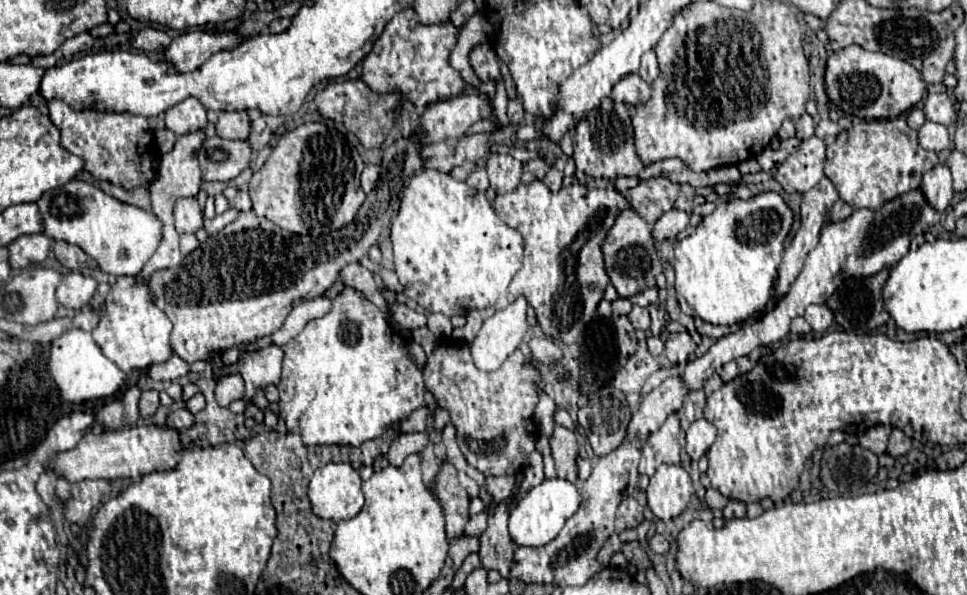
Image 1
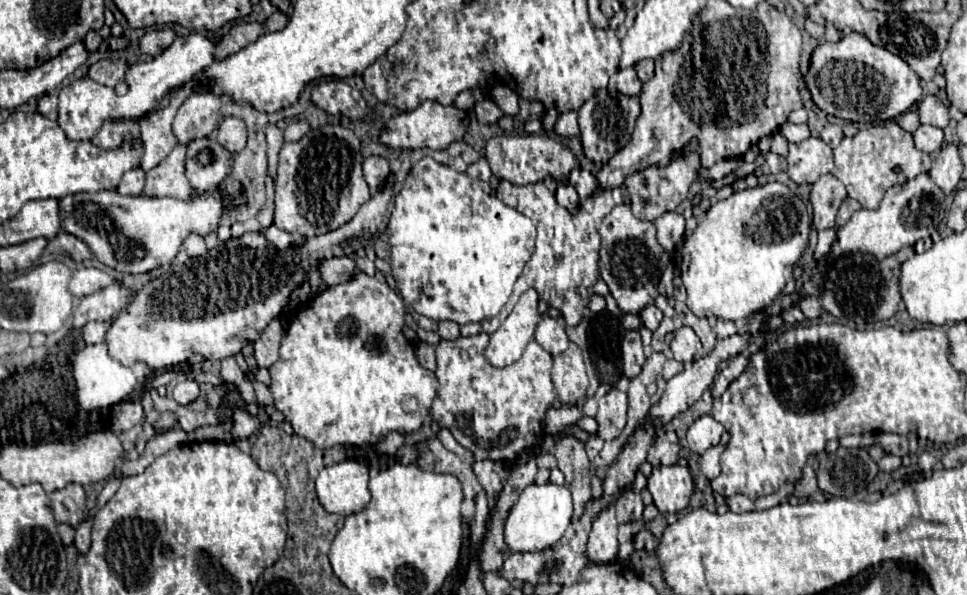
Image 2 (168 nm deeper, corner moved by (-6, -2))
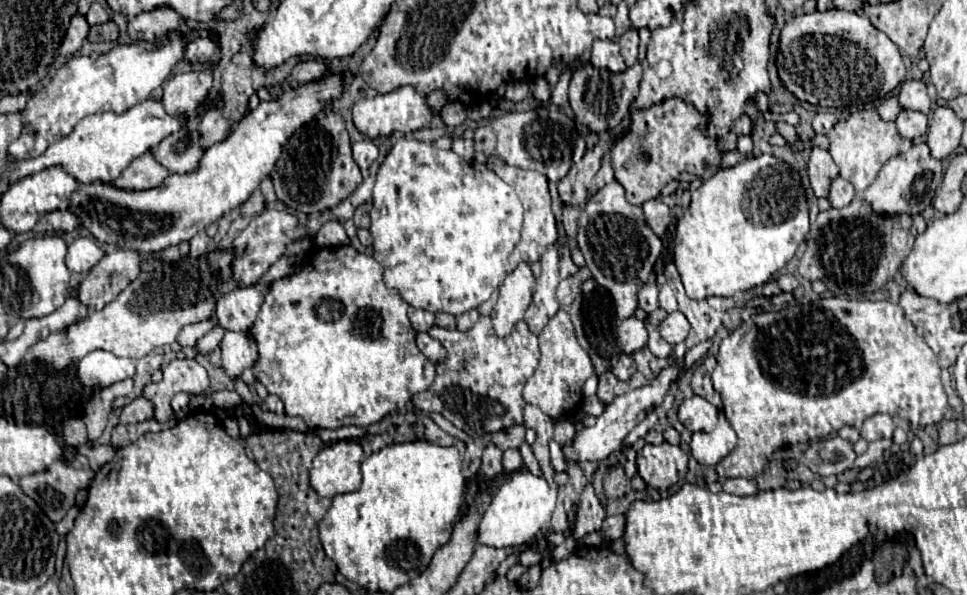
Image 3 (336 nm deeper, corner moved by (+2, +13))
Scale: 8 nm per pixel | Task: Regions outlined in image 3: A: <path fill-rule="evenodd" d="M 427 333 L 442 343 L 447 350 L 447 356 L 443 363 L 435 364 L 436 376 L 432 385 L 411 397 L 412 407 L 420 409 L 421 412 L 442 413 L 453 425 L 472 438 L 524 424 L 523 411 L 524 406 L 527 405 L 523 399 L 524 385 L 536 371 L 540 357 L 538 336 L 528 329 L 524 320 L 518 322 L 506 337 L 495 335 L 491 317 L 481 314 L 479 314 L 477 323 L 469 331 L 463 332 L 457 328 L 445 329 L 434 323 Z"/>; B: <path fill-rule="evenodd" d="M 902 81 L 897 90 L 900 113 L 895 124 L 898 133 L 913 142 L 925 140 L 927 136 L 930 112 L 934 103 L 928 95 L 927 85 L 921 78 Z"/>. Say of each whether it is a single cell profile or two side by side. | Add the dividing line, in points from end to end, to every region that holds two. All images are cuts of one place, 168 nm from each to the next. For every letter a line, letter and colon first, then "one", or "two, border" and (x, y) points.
A: one
B: two, border (901, 109), (907, 108), (929, 115)

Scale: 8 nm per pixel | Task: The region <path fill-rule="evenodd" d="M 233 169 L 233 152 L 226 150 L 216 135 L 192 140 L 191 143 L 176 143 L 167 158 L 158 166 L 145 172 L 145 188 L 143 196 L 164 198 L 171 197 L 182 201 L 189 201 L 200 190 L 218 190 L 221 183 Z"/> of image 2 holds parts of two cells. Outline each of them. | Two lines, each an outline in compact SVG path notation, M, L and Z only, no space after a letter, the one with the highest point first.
M216 135L199 138L188 143L185 176L194 191L218 190L233 169L233 152L226 150Z
M176 143L163 162L145 172L143 196L171 197L182 201L192 199L196 192L185 176L187 148L187 144Z

